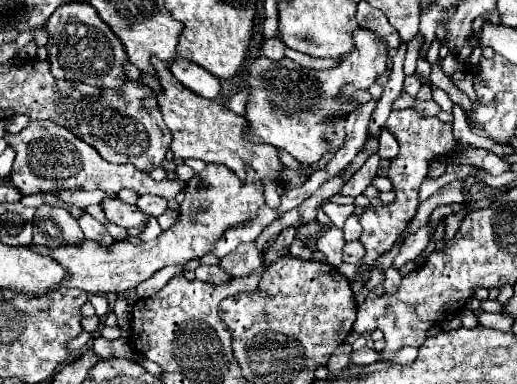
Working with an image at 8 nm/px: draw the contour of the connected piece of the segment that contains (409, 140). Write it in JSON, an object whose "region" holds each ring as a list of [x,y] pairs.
{"region":[[[393,109],[385,123],[385,129],[399,143],[399,153],[395,159],[391,159],[389,173],[387,173],[387,177],[393,183],[395,199],[393,199],[393,203],[387,203],[387,205],[365,207],[363,215],[359,217],[359,223],[363,227],[361,243],[365,247],[365,255],[359,261],[359,265],[369,265],[369,267],[375,263],[375,259],[379,255],[383,255],[385,251],[389,251],[393,247],[397,237],[405,231],[407,223],[415,217],[417,205],[419,205],[419,187],[421,187],[423,179],[427,177],[429,163],[433,159],[453,155],[459,147],[459,143],[453,137],[451,123],[441,123],[437,117],[421,117],[415,109],[401,109],[401,111]]]}

